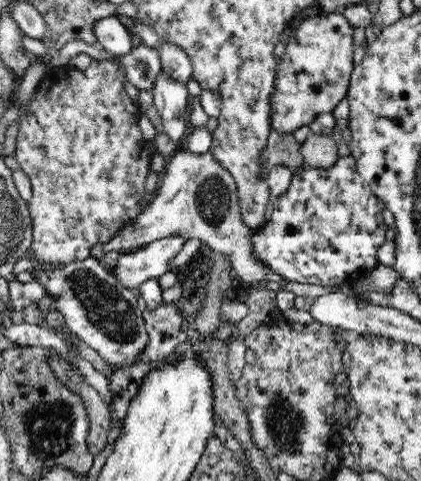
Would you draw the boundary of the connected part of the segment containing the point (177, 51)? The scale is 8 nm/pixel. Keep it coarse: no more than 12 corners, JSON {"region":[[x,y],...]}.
{"region":[[136,17],[135,33],[158,51],[162,72],[189,83],[194,69],[179,46],[162,40]]}

